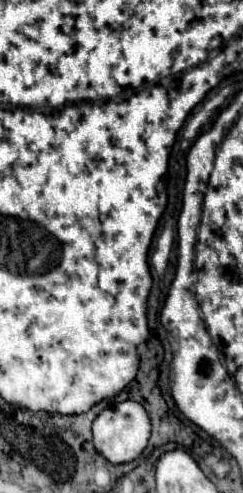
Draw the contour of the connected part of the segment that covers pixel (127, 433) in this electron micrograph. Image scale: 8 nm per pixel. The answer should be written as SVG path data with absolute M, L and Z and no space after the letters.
M123 400L123 402L117 402L117 404L101 410L101 414L93 422L95 448L113 464L123 464L123 462L135 460L145 450L149 432L151 432L149 416L147 416L145 408L135 400Z

